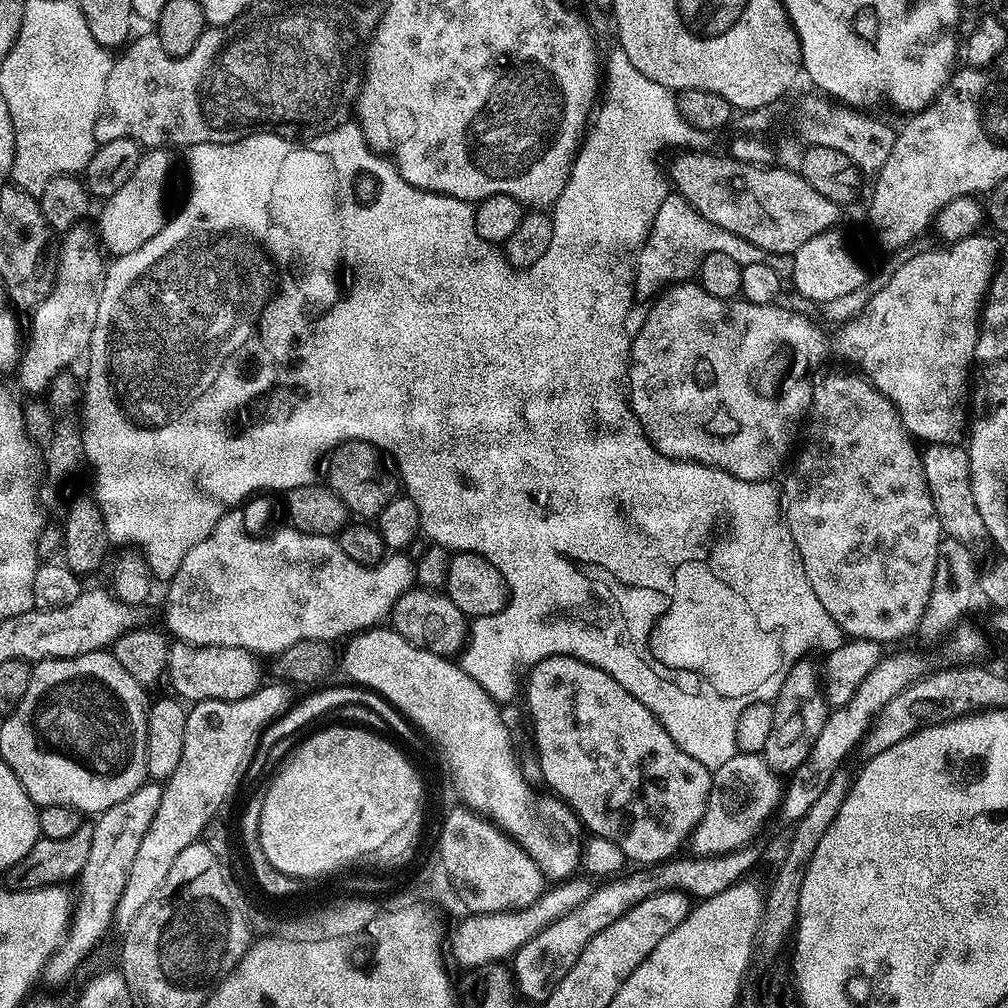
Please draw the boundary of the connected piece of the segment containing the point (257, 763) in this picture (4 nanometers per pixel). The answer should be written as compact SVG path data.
M345 684L346 686L330 686L328 688L318 688L314 692L302 700L296 701L289 707L288 711L283 716L277 717L267 727L264 728L263 734L260 735L259 745L255 750L255 754L252 759L249 760L249 764L245 768L245 779L257 781L260 776L263 775L265 769L268 767L269 752L278 742L284 737L292 736L294 733L299 732L306 725L313 723L317 718L325 717L332 711L346 708L349 706L366 707L371 706L377 710L378 716L383 725L388 725L406 742L409 746L418 750L424 743L423 737L419 734L419 731L409 722L407 717L401 715L399 711L387 699L380 695L380 693L374 692L372 689L367 689L363 686Z

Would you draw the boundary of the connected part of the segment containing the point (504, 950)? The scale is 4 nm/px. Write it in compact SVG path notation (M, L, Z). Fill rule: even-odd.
M569 878L549 887L529 908L517 912L478 912L465 915L465 920L456 928L457 962L464 968L479 970L483 964L502 962L515 957L516 951L526 942L530 942L530 938L534 938L543 928L565 916L591 894L593 881L588 878L580 879Z

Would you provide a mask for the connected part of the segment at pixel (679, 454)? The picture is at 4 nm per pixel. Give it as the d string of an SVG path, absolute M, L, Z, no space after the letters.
M676 282L665 287L655 297L656 305L648 312L644 325L635 329L630 340L630 363L626 377L626 388L630 393L632 413L640 420L640 425L648 433L648 440L663 456L672 460L686 460L690 464L704 464L708 468L720 468L729 472L734 478L743 480L773 479L772 475L784 464L788 451L792 448L792 439L800 428L800 419L809 415L812 406L814 379L812 368L816 368L830 356L829 333L824 333L814 321L800 312L791 312L788 308L780 308L779 303L755 304L743 298L723 300L714 298L714 294L706 294L696 282Z

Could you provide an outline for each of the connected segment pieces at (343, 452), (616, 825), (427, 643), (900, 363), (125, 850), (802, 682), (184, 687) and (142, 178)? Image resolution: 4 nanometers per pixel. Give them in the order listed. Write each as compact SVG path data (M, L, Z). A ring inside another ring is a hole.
M347 440L332 449L326 460L326 483L346 502L349 513L356 515L357 512L360 518L375 518L398 495L397 473L391 467L388 469L383 459L381 449L364 440Z
M551 656L545 660L539 660L538 663L531 665L527 672L528 712L532 715L532 728L536 731L534 745L537 748L537 758L541 760L544 784L552 787L553 789L549 789L565 804L572 807L583 827L591 835L610 838L610 842L614 842L614 846L618 846L618 850L622 850L624 857L631 863L633 860L633 865L647 866L673 859L683 849L680 848L683 844L685 847L686 841L691 837L706 810L706 802L712 785L710 769L702 766L702 762L690 758L690 754L682 751L674 742L674 738L670 738L670 734L666 734L662 722L658 722L658 718L654 714L650 714L650 710L646 710L646 706L642 706L642 702L638 702L638 698L634 698L634 694L630 694L630 690L622 690L622 686L618 686L618 682L614 682L614 678L610 674L569 656Z
M419 586L409 588L406 594L398 598L390 613L390 624L399 636L406 638L406 642L445 658L452 658L463 652L470 636L469 617L464 615L448 595L440 590Z
M977 234L965 240L957 240L949 243L947 246L940 246L944 248L936 248L933 252L920 252L917 256L910 257L905 264L898 265L896 270L894 269L891 273L889 280L886 282L886 286L882 287L882 290L878 290L878 292L869 299L868 304L860 315L856 315L852 318L856 324L849 320L852 328L848 328L848 336L844 336L844 340L840 340L840 348L844 348L844 352L848 352L851 363L858 366L861 373L865 368L868 368L864 373L865 377L868 373L872 372L871 376L866 379L896 407L896 412L900 416L900 421L904 423L905 430L920 442L959 445L966 436L966 425L970 420L970 412L968 409L970 404L970 372L968 376L968 367L974 364L978 356L982 309L986 303L986 297L992 278L998 271L996 259L1000 256L1000 248L996 245L995 238L984 235L985 234Z
M145 782L138 790L134 790L134 794L130 794L130 798L122 798L122 802L118 802L114 806L110 806L105 812L99 813L95 817L94 823L92 824L92 845L90 846L90 856L86 858L86 866L82 866L80 875L78 877L78 885L80 884L80 889L77 890L76 896L74 892L74 907L70 912L70 923L67 925L67 931L64 938L60 941L59 947L52 956L49 957L44 963L44 968L42 971L42 980L48 984L64 984L76 971L80 968L80 963L91 954L96 948L96 943L103 938L108 932L108 927L114 924L116 920L116 907L118 906L118 898L122 898L122 890L126 886L126 878L130 874L130 866L134 863L134 854L138 854L138 842L142 842L142 838L146 838L146 830L150 830L150 822L154 822L154 814L158 810L158 802L160 801L160 793L162 791L161 785L156 782Z
M805 658L792 667L774 701L774 726L770 726L770 738L766 738L762 755L765 763L777 774L791 774L795 768L802 766L802 762L806 762L818 734L822 734L822 726L830 711L817 665L815 668L810 661Z
M176 640L169 650L167 679L172 679L172 688L184 702L198 700L237 700L251 696L261 687L260 664L255 655L244 648L230 646L202 646Z
M164 148L145 151L138 166L134 166L134 174L126 178L123 186L118 186L113 196L103 201L104 209L100 212L98 234L101 243L113 257L125 256L138 250L138 246L154 238L154 234L164 228L164 191L168 188L168 175L172 172L172 156L168 152L171 151Z

